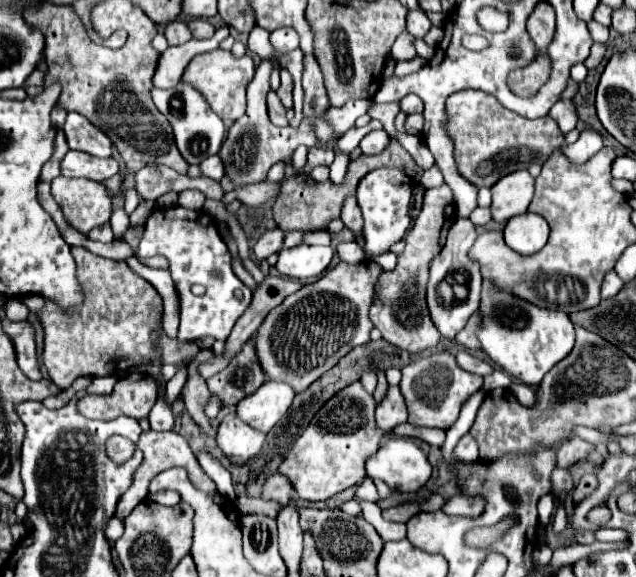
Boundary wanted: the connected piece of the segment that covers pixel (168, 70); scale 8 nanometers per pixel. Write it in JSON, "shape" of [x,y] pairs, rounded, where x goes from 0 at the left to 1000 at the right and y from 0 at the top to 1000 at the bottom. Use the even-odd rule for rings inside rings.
{"shape":[[[354,43],[341,50],[332,68],[322,68],[322,71],[300,68],[300,71],[294,71],[285,81],[266,81],[250,99],[250,116],[244,123],[241,147],[250,151],[250,154],[269,154],[269,151],[275,151],[281,144],[285,127],[291,123],[294,109],[303,102],[303,95],[322,92],[322,88],[338,88],[344,81],[344,75],[360,61],[360,47]]]}

